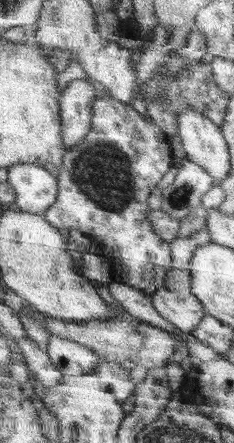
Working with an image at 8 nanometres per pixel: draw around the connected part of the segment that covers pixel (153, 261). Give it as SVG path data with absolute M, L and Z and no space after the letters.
M100 97L95 102L92 132L85 138L83 144L66 152L58 177L59 198L44 213L53 226L80 230L95 237L95 240L100 240L103 244L103 257L111 261L115 282L141 288L151 295L165 286L167 274L174 268L172 243L159 236L153 224L149 223L149 215L153 211L149 206L149 198L157 188L157 184L175 165L173 154L170 138L152 122L151 118L145 117L141 112L137 112L133 105L117 97Z

